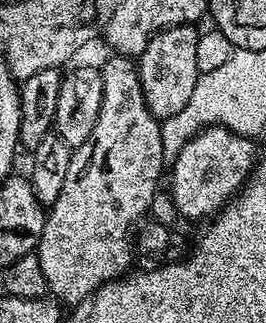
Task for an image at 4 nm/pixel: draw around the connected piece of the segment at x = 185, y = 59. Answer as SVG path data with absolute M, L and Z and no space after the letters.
M192 24L163 28L147 42L136 61L135 67L139 82L143 86L147 110L151 110L151 114L156 116L158 121L171 118L171 114L179 114L179 110L187 106L191 93L195 91L195 82L199 75L195 66L195 46L198 43L199 32Z

